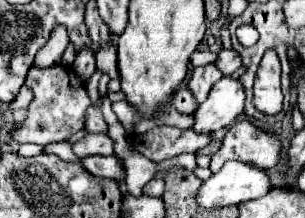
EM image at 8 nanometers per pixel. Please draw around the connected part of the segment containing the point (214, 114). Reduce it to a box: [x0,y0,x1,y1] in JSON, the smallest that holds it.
[194,76,246,132]

